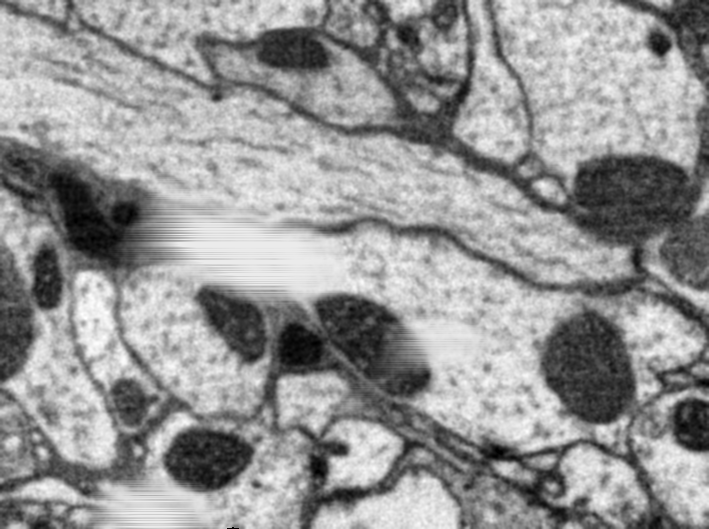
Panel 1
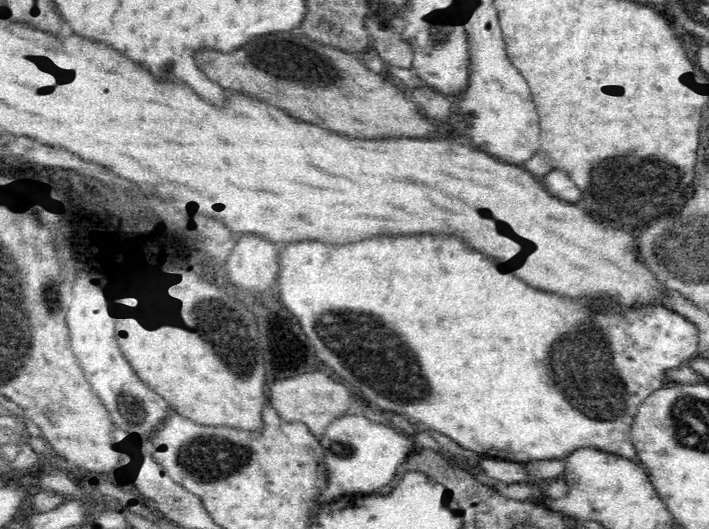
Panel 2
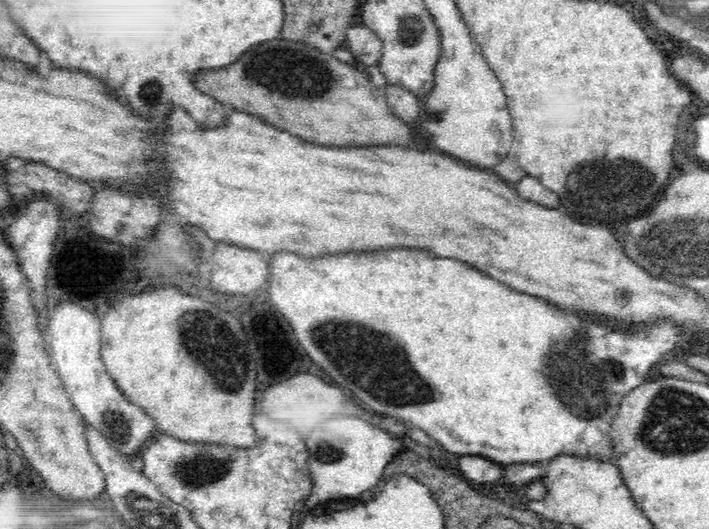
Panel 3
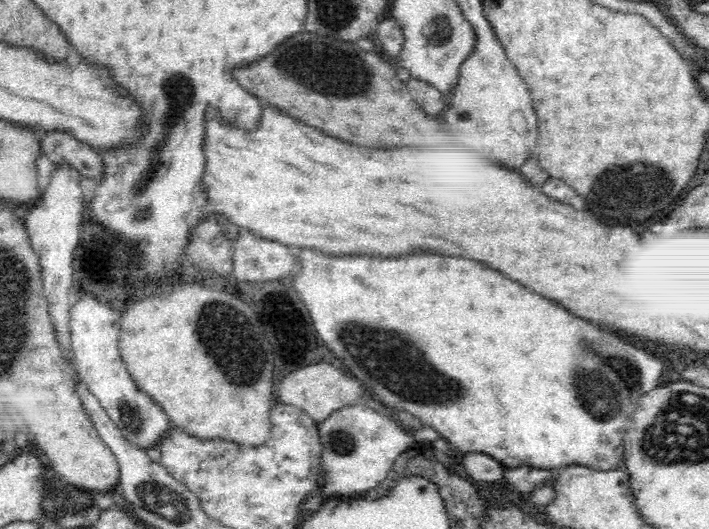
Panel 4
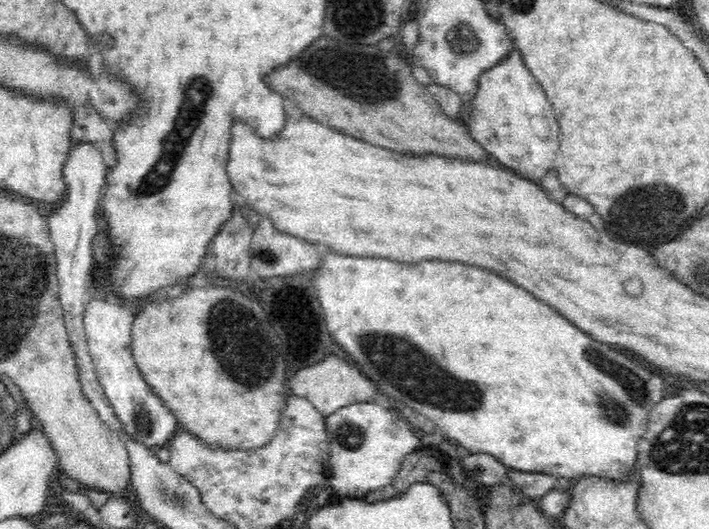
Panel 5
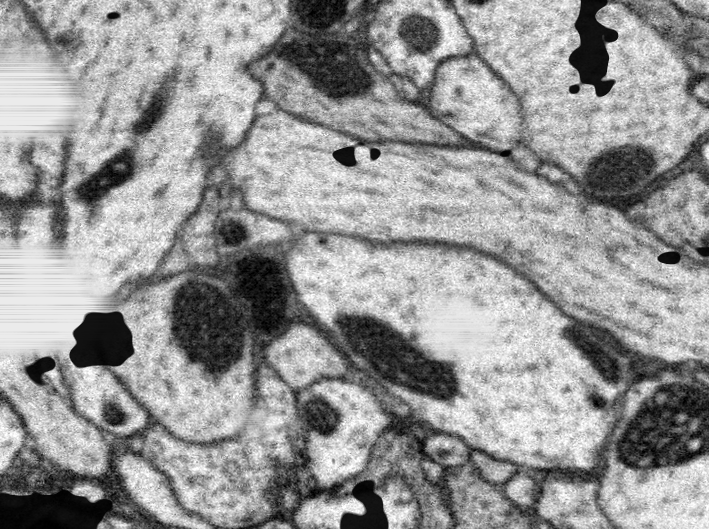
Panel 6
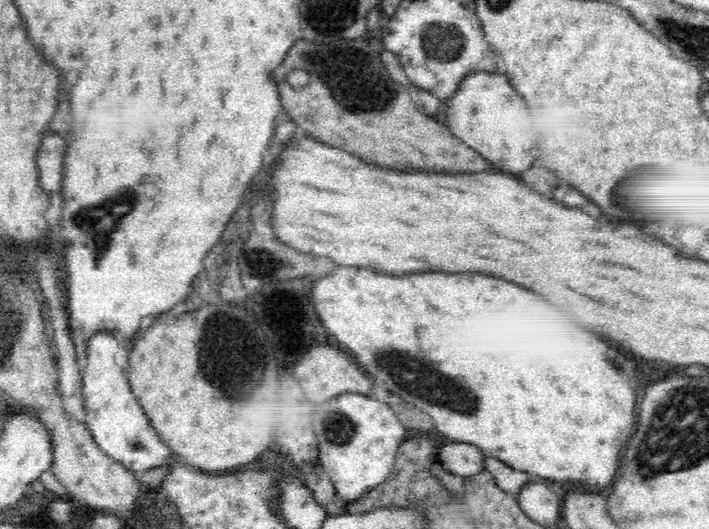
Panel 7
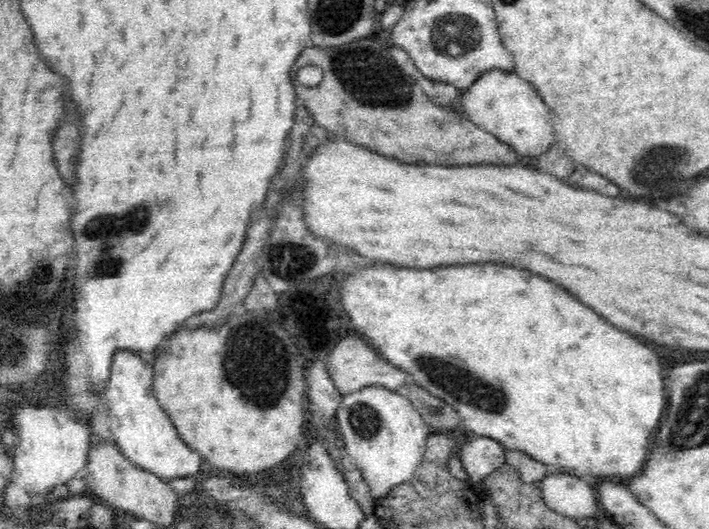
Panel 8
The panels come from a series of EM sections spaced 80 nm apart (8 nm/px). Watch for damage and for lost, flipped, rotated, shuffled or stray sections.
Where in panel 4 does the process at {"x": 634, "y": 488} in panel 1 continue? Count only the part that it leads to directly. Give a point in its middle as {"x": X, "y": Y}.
{"x": 599, "y": 505}

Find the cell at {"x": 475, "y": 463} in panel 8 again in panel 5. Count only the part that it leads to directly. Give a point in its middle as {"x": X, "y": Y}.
{"x": 484, "y": 470}

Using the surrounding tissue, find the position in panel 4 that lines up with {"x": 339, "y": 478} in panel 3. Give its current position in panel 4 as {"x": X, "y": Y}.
{"x": 351, "y": 472}

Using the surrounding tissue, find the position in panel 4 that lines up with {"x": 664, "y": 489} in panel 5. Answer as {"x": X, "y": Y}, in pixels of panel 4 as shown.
{"x": 647, "y": 483}

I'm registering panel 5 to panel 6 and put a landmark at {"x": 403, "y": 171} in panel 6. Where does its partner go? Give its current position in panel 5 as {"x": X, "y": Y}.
{"x": 436, "y": 193}

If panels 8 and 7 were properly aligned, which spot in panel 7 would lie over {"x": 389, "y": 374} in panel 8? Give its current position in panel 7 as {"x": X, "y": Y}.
{"x": 364, "y": 377}

